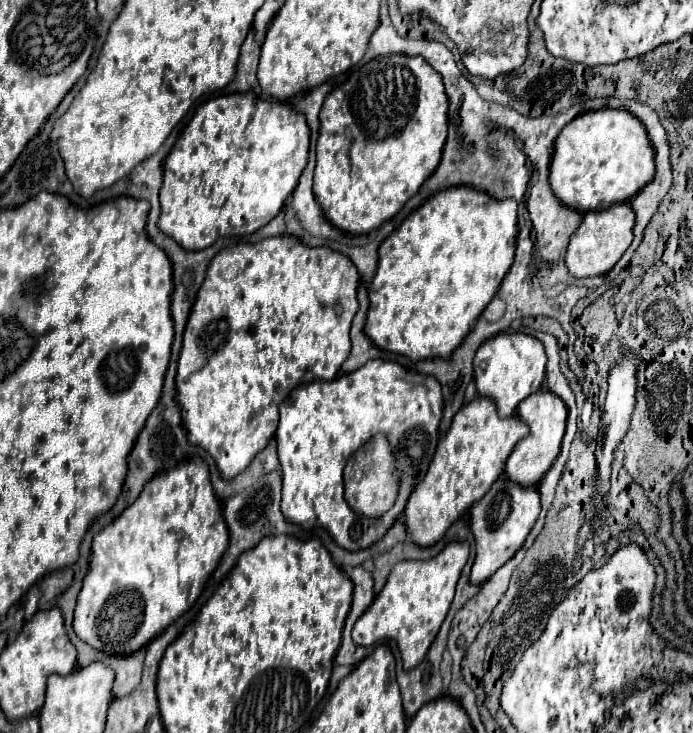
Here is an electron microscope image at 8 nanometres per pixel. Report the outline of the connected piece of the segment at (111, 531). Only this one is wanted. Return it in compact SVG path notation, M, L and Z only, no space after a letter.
M194 456L168 472L154 476L140 496L102 532L94 536L88 574L84 576L74 610L74 630L92 648L110 656L128 656L148 646L162 630L188 612L198 600L206 580L228 548L228 528L222 518L208 466Z

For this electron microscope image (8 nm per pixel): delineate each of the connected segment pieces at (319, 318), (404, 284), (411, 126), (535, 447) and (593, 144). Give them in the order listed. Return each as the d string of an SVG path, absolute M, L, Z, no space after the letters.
M272 236L256 244L220 250L198 290L176 374L176 402L190 444L202 446L218 464L224 480L232 480L266 448L278 426L278 406L300 382L332 380L350 354L350 324L358 310L358 270L346 254L304 246L294 236Z
M454 186L454 188L446 188L436 192L434 196L430 196L418 210L414 210L402 224L398 230L394 230L380 246L380 260L378 260L378 272L370 284L368 290L368 298L370 298L370 308L368 308L368 316L366 316L366 336L370 336L370 340L374 340L374 344L378 344L378 348L382 350L390 350L396 354L402 354L410 360L426 360L426 358L444 358L450 360L452 352L462 344L464 336L472 330L474 322L480 318L482 310L490 304L490 300L494 298L494 294L498 292L498 286L502 282L502 278L506 276L506 272L510 270L512 262L514 262L514 250L516 250L516 234L518 234L518 202L516 200L494 200L492 196L488 196L486 192L474 190L470 186Z
M396 54L396 56L380 56L374 58L372 62L364 64L362 68L358 68L356 72L350 74L350 78L336 90L332 90L322 106L320 112L320 138L316 144L316 170L314 170L314 196L318 196L320 208L326 216L326 220L350 234L368 234L372 230L376 230L378 226L382 226L386 220L390 220L422 186L422 182L436 170L436 166L440 164L440 156L442 156L442 148L446 142L446 134L448 134L448 96L444 92L444 84L438 72L434 72L422 58L418 56L404 56L404 54Z
M544 388L544 390L530 394L526 400L522 400L518 404L516 414L522 418L522 422L528 424L530 432L526 438L522 438L518 442L518 446L510 454L510 458L506 462L506 476L510 476L510 480L518 480L518 484L538 486L540 480L544 478L544 474L548 472L548 468L552 466L552 462L556 460L556 456L560 454L566 418L568 418L566 404L562 402L562 398L554 396L550 390Z
M602 108L602 110L584 112L576 116L558 134L554 144L554 156L550 162L550 188L554 196L572 210L578 210L578 212L602 210L602 208L608 208L610 204L628 202L654 178L654 172L656 172L654 150L648 140L648 132L644 124L626 110Z

